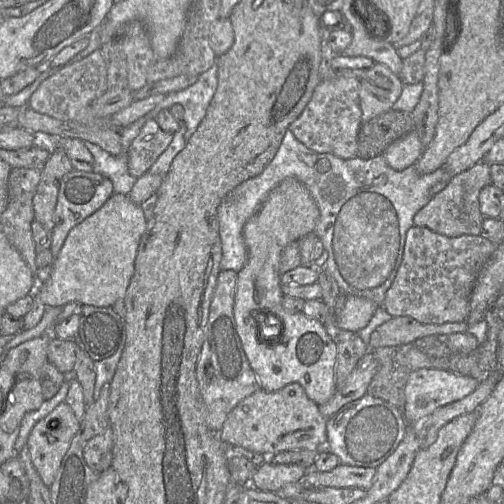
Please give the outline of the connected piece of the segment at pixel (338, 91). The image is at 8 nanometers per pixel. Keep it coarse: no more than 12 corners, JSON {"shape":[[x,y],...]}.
{"shape":[[322,79],[289,126],[317,153],[357,156],[360,80]]}

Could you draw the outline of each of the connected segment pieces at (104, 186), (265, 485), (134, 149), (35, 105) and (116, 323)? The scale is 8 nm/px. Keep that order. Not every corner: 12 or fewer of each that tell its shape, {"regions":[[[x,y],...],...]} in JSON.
{"regions":[[[93,171],[60,181],[50,250],[55,258],[77,224],[112,195]],[[268,460],[256,469],[249,485],[277,493],[302,482],[307,471],[298,465]],[[149,119],[132,141],[129,173],[138,178],[167,149],[174,134]],[[96,49],[44,80],[28,106],[59,120],[114,127],[88,113],[109,89]],[[81,305],[76,342],[94,361],[112,356],[123,319]]]}

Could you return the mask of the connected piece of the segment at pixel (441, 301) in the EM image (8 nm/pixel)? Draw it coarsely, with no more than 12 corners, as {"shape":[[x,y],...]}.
{"shape":[[413,225],[383,307],[465,322],[499,244]]}

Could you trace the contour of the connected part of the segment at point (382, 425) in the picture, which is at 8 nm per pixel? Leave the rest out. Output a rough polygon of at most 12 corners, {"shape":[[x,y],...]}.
{"shape":[[367,393],[327,419],[341,464],[377,468],[407,428]]}

